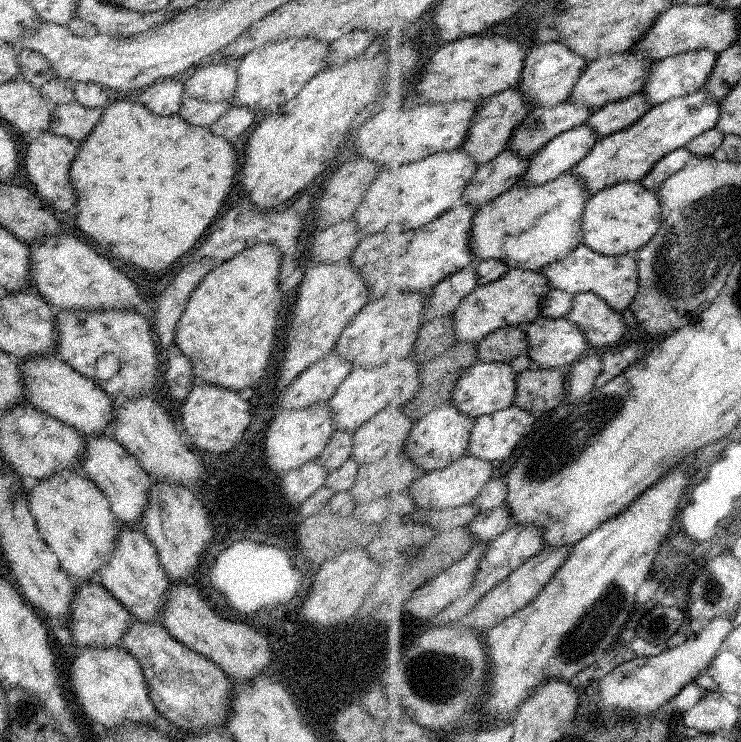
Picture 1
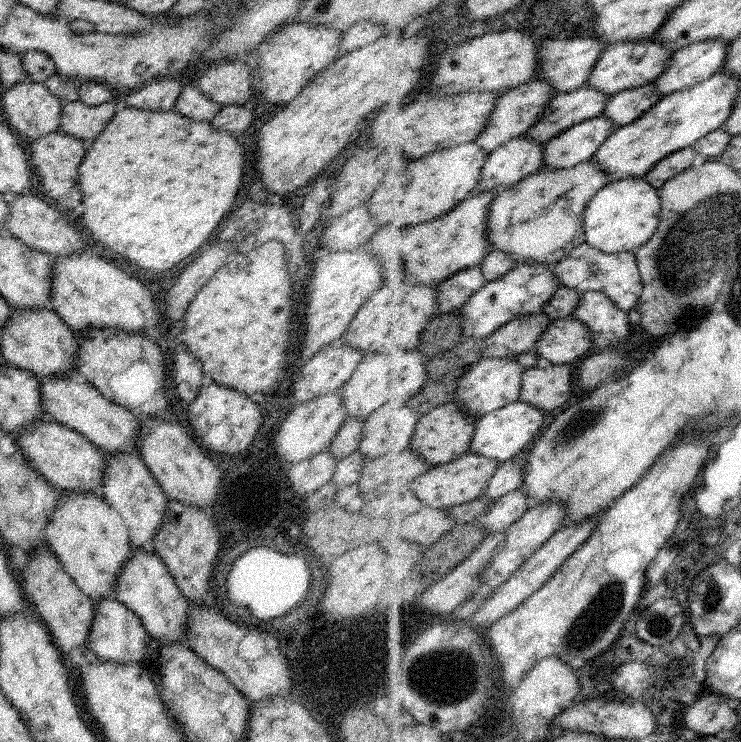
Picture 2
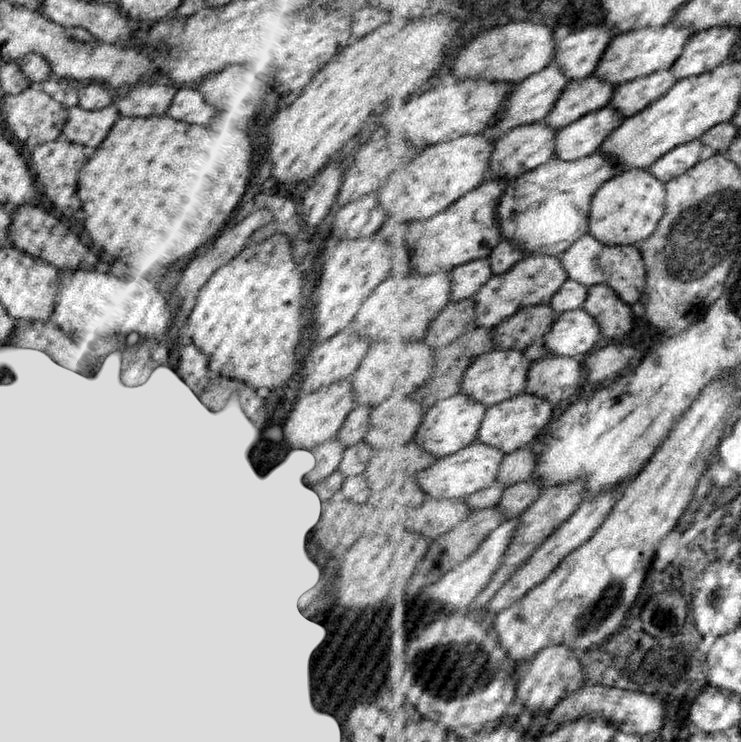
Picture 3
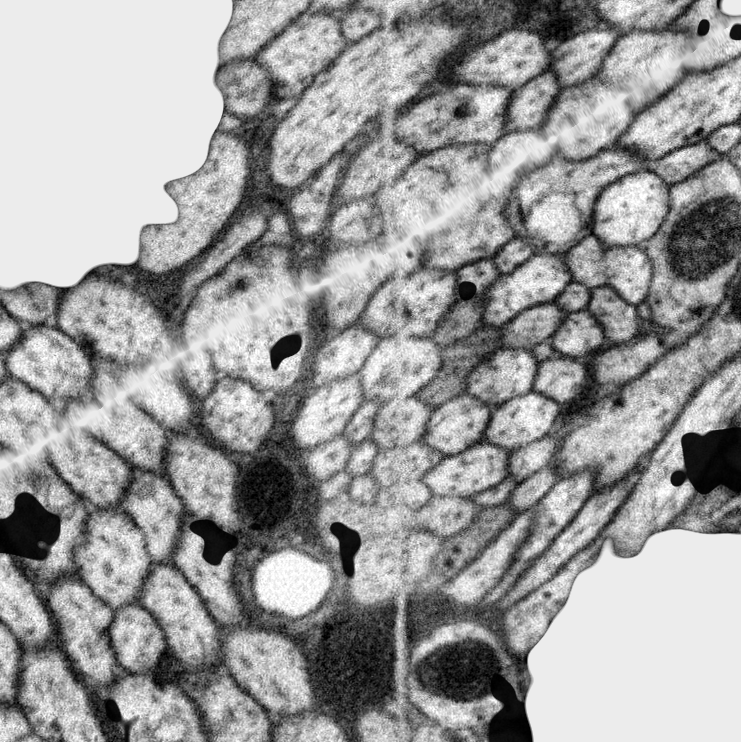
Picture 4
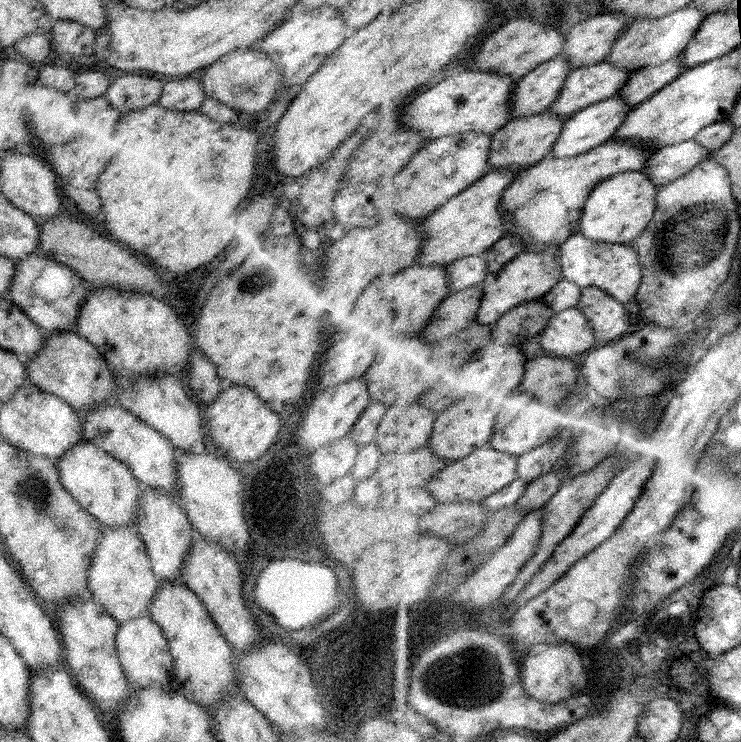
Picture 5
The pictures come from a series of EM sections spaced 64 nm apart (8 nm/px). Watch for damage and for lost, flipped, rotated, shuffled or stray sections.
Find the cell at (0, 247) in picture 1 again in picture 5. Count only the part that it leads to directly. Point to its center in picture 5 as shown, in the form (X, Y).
(51, 294)

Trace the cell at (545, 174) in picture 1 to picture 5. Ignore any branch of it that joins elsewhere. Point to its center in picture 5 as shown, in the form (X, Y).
(596, 126)

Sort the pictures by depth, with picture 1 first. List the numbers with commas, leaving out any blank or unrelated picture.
1, 2, 3, 4, 5

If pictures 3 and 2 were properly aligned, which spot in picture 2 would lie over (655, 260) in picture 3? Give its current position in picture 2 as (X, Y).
(651, 266)

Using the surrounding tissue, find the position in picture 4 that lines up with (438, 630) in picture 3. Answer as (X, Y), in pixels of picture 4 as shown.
(441, 632)

